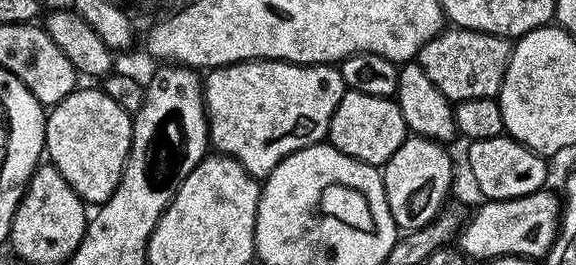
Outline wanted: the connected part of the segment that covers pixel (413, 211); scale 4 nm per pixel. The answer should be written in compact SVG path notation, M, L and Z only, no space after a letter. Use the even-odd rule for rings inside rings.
M409 137L394 153L394 157L390 157L387 163L383 164L386 201L390 205L390 213L401 232L407 233L422 229L431 219L435 219L449 202L448 190L452 187L452 159L448 156L448 150L445 144L437 143L435 139Z

